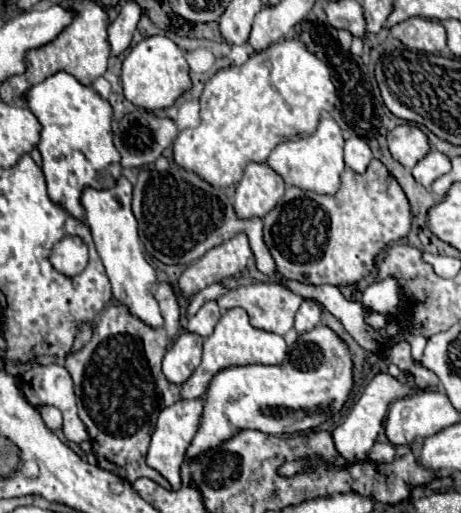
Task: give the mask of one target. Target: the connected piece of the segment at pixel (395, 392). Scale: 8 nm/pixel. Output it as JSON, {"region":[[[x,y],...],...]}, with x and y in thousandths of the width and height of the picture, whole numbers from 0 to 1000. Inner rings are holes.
{"region":[[[822,723],[822,727],[805,739],[805,747],[792,754],[792,762],[787,762],[787,770],[779,774],[779,782],[766,789],[761,805],[753,809],[753,817],[722,840],[722,860],[727,860],[727,871],[731,871],[735,887],[748,891],[757,903],[796,899],[800,875],[809,871],[818,848],[831,840],[831,817],[835,817],[835,809],[839,809],[844,789],[848,789],[857,778],[879,778],[879,774],[892,774],[892,770],[900,770],[900,766],[922,766],[922,762],[952,762],[952,754],[905,758],[896,731],[883,727],[883,723],[874,723],[874,735],[870,735],[870,739],[857,739],[857,735],[848,735],[844,727]]]}

